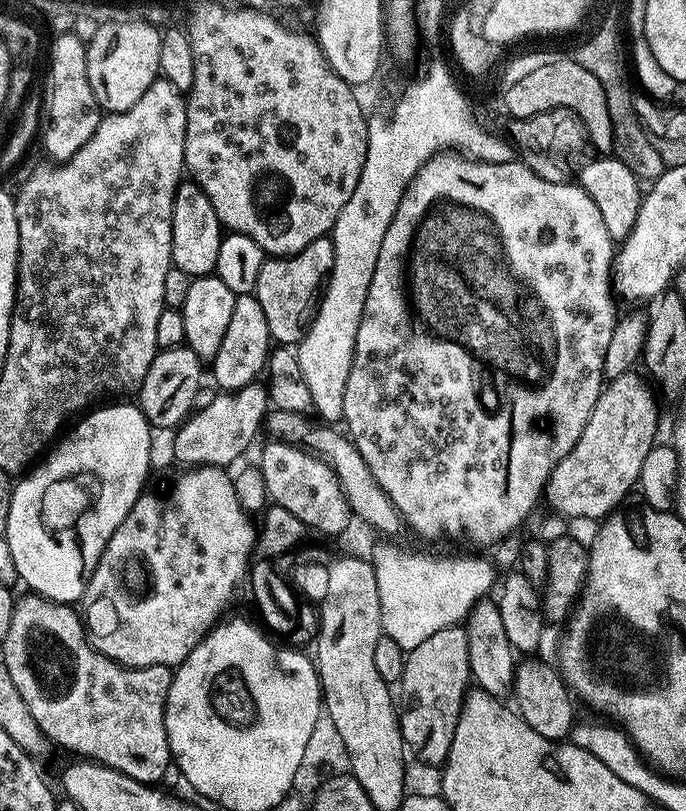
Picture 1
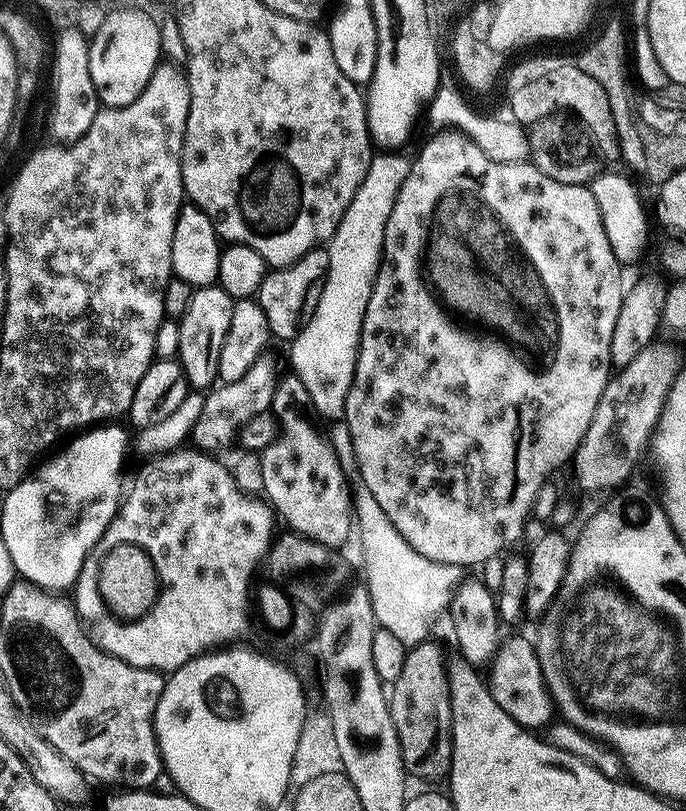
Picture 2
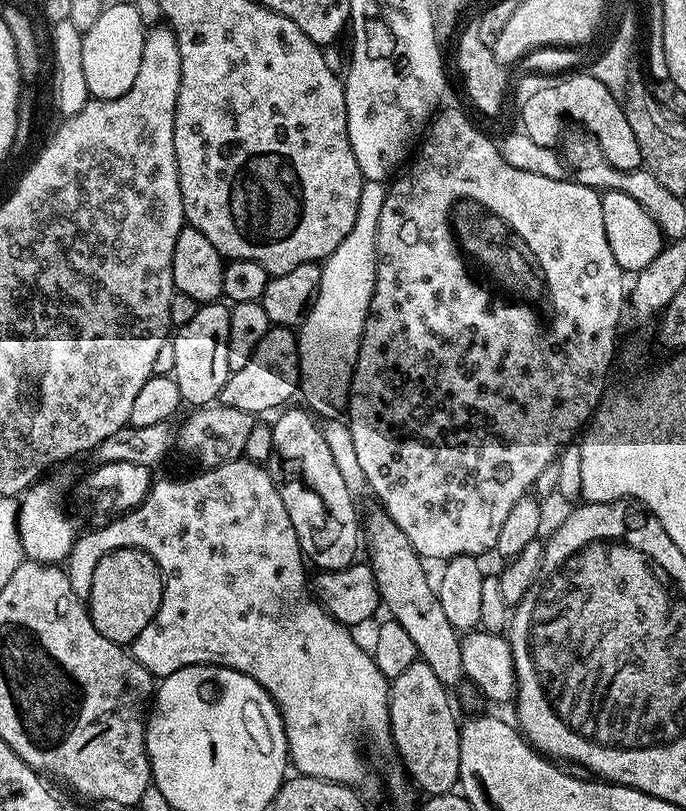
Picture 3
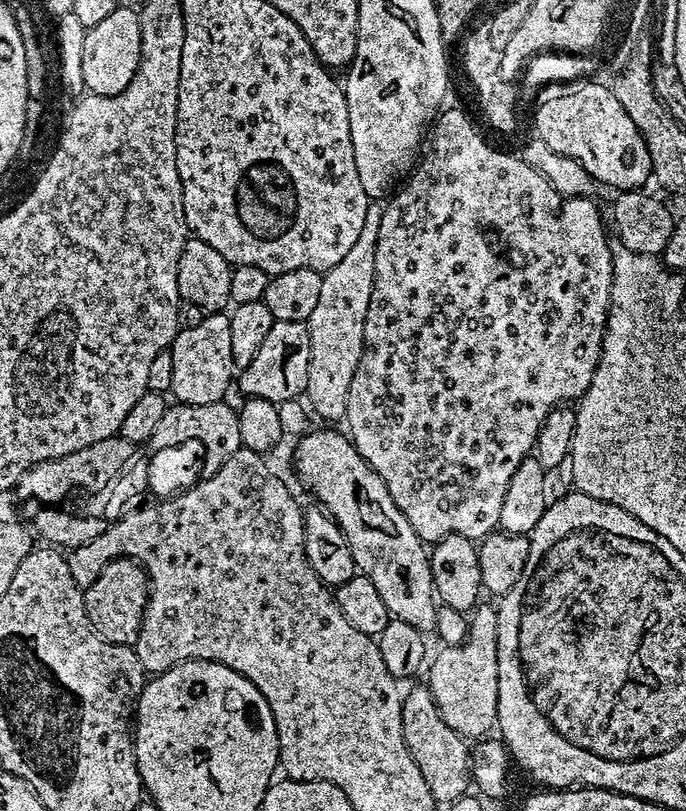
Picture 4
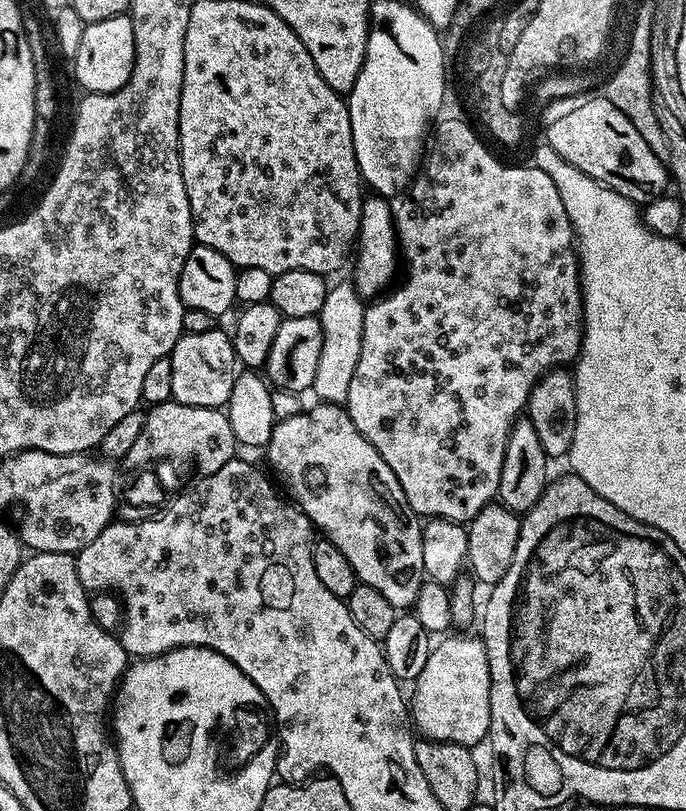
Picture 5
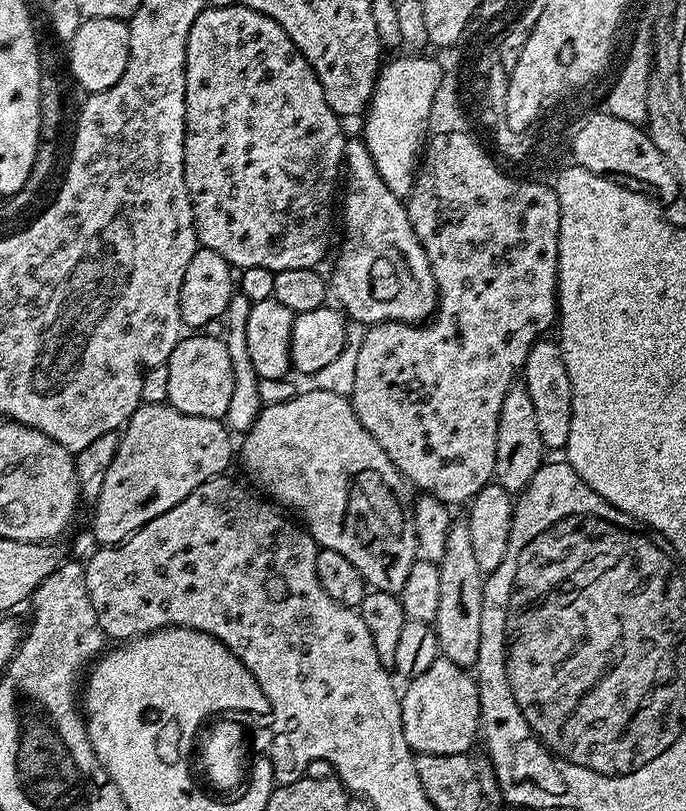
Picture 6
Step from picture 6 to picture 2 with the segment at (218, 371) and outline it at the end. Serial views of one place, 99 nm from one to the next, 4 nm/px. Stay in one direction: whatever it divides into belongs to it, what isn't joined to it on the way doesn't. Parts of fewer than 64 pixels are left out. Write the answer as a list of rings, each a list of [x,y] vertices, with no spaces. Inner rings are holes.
[[[218,286],[198,288],[192,293],[189,308],[178,320],[180,326],[178,359],[184,368],[184,376],[193,389],[208,390],[217,383],[218,354],[222,354],[222,342],[226,338],[226,330],[230,330],[233,303],[232,296]]]

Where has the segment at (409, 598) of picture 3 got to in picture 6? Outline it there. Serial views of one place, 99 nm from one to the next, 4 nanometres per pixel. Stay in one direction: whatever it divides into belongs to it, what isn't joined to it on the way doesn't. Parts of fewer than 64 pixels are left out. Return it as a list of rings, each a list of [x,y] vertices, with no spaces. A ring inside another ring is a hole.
[[[309,390],[301,391],[286,402],[264,404],[254,426],[243,433],[242,440],[244,445],[241,448],[239,445],[238,460],[244,463],[249,478],[265,497],[285,509],[296,508],[303,527],[316,539],[317,545],[338,550],[338,554],[354,562],[369,589],[400,593],[418,559],[412,518],[409,509],[400,505],[388,481],[388,476],[397,475],[396,467],[362,426],[349,397]]]

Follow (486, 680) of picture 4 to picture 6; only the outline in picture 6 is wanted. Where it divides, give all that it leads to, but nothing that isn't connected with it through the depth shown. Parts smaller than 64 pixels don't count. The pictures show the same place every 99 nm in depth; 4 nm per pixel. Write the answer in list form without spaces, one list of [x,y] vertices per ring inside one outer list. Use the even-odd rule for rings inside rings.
[[[437,657],[425,673],[413,677],[401,693],[402,730],[406,742],[415,753],[457,756],[469,753],[470,746],[480,732],[480,691],[475,677],[444,657]]]

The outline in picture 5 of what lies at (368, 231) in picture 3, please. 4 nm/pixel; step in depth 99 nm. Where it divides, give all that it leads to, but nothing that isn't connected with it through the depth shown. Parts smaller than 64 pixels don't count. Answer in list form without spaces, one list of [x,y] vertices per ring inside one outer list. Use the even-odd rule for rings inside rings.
[[[333,283],[326,294],[326,302],[322,302],[319,322],[324,333],[322,334],[322,354],[318,358],[318,371],[314,373],[314,382],[311,391],[316,392],[315,399],[326,404],[347,405],[350,394],[350,378],[354,378],[354,366],[358,366],[358,354],[362,350],[362,326],[364,325],[365,301],[356,290],[355,283]]]

